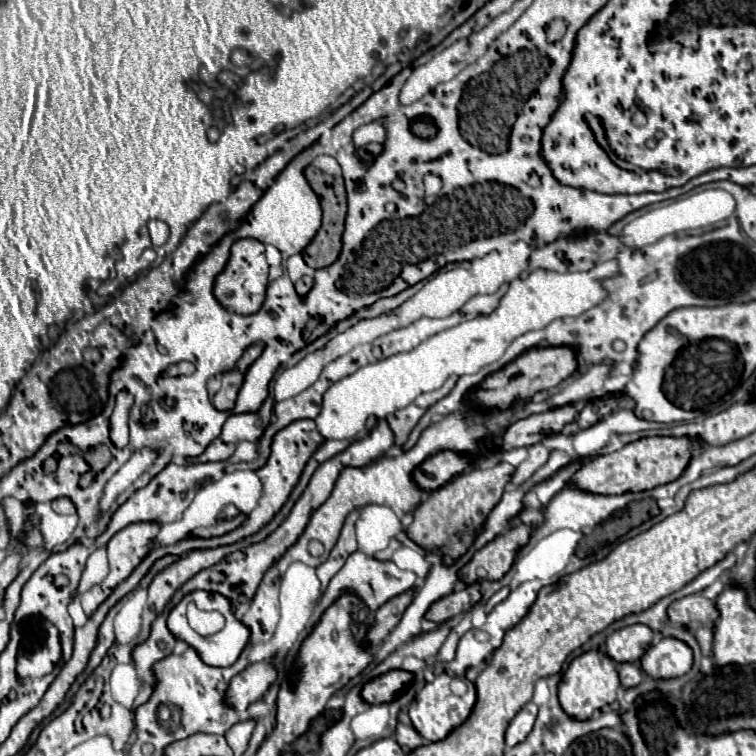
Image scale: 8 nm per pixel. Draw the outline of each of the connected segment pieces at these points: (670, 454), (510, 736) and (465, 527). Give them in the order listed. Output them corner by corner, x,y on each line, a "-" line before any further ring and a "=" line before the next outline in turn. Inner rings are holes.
646,437
634,443
624,445
622,449
598,455
580,465
580,469
570,477
570,485
582,489
586,493
598,495
620,495
628,491
648,491
658,485
666,485
682,475
690,457
692,457
690,439
674,439
674,437
=
532,701
526,703
526,705
518,711
518,715
510,721
510,725
508,725
508,729
506,729
506,745
508,745
508,747
514,747
514,745
518,745
522,739
526,739
526,735
532,731
536,713
538,713
538,707
536,707
=
506,461
496,463
494,467
484,467
484,469
474,467
472,471
466,471
464,475
458,475
456,479
446,483
446,487
432,491
428,499
414,509
414,521
406,529
410,539
414,539
414,543
424,547
426,551
430,551
432,547
442,549
444,561
448,565
454,563
454,559
466,553
468,545
474,539
474,533
482,527
486,515
502,497
504,485
506,481
510,481
514,471
516,471
514,465

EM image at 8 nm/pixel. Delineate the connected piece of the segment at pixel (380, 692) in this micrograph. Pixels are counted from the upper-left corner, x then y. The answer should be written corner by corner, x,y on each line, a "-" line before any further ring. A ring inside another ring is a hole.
388,671
372,681
368,681
362,687
360,697
370,703
370,705
380,705
380,703
390,703
392,699
396,699
402,689
406,689
406,685
412,683
412,673
408,671

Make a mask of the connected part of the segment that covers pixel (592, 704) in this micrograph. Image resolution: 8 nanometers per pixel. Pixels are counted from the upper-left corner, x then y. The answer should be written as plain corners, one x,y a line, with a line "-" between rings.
590,649
570,661
560,681
558,697
560,697
562,709
568,715
574,715
576,719
590,719
594,709
602,709
604,705
610,705
612,701
616,701
618,687
620,687
620,679
616,671
616,661
610,659
608,653
602,649

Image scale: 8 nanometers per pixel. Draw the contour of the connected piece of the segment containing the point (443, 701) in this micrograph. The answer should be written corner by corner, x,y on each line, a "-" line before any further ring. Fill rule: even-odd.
442,673
438,677
434,677
434,681
426,683
422,687
422,691
414,697
414,701
410,703
408,711
410,711
410,719
412,719
412,727
426,739
426,741
440,741
444,739
452,729
456,729
458,725
462,725
468,715
472,713
472,707
476,703
476,689
474,689
474,683
470,683
468,679
466,685
468,685
468,691
458,697
450,691
450,681
452,677
448,673

